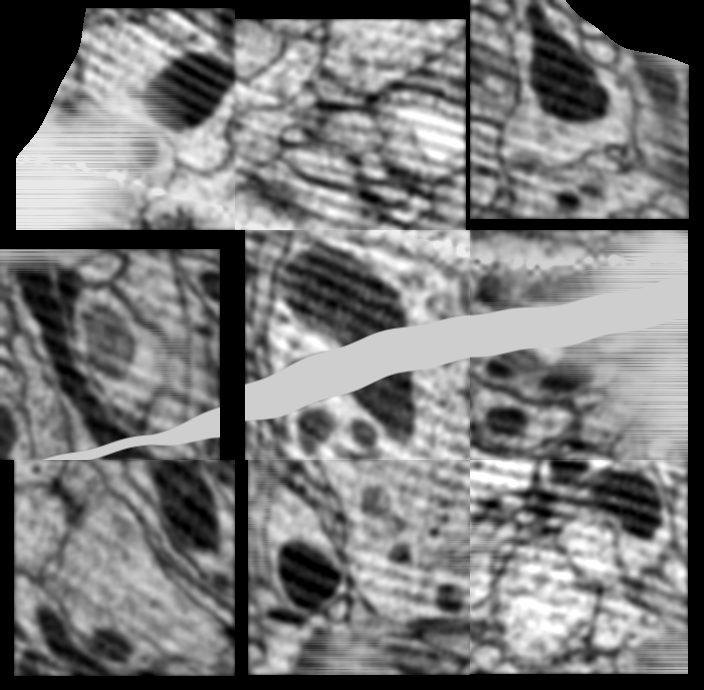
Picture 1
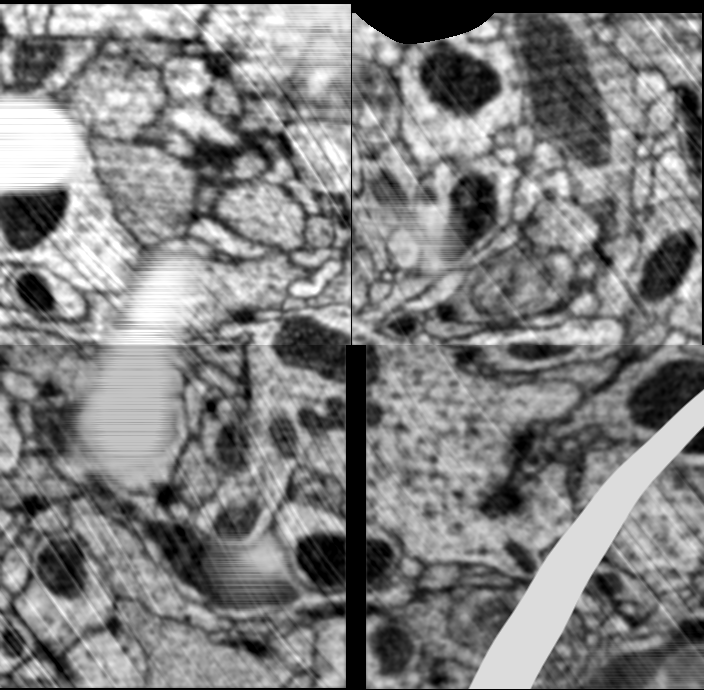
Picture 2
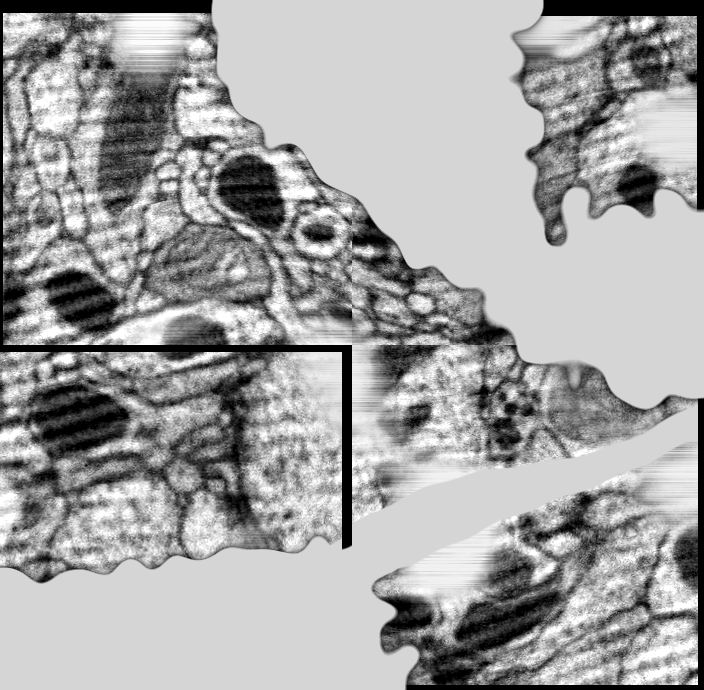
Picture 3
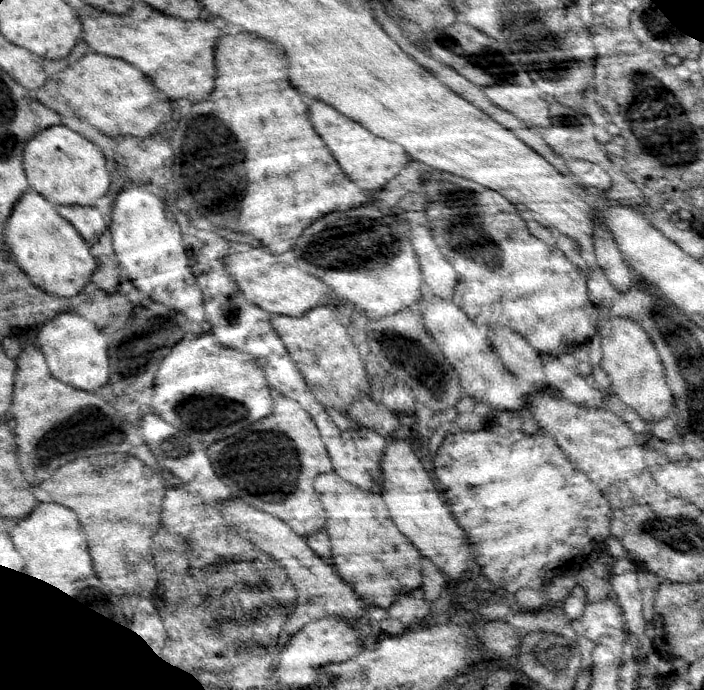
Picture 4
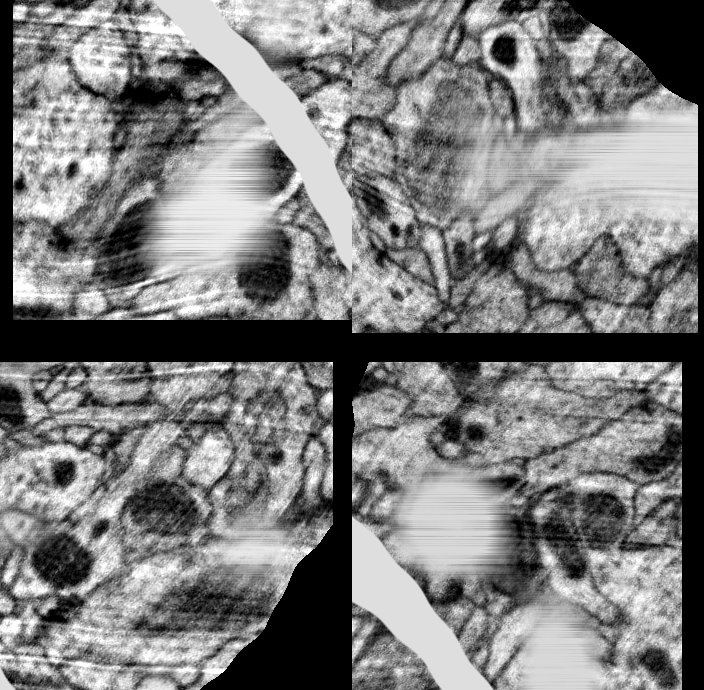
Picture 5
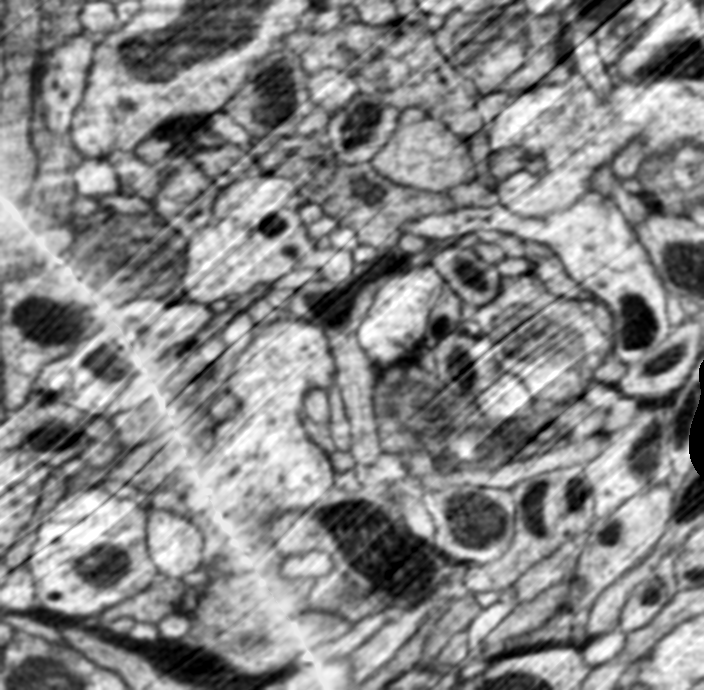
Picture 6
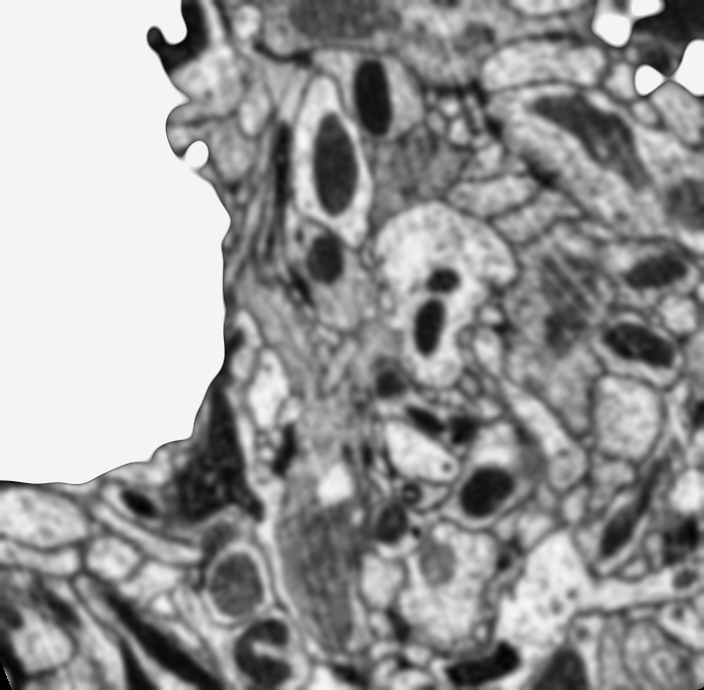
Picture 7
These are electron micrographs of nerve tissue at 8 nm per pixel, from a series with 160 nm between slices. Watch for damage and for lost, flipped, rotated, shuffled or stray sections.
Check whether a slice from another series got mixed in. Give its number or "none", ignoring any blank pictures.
4

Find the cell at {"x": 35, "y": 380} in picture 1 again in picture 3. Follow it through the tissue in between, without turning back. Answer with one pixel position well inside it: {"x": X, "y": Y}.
{"x": 618, "y": 580}

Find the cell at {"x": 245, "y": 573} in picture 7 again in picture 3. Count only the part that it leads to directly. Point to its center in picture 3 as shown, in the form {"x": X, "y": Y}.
{"x": 406, "y": 394}

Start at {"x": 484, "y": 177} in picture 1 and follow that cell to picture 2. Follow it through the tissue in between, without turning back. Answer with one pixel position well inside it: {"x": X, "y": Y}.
{"x": 404, "y": 252}

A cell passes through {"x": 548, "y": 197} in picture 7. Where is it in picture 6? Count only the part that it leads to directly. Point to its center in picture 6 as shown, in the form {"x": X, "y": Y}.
{"x": 229, "y": 166}

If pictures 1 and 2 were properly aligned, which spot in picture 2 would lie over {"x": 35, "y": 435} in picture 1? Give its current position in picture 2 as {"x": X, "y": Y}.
{"x": 102, "y": 566}

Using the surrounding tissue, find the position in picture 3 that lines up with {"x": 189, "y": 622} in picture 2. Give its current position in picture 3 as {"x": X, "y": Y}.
{"x": 560, "y": 647}

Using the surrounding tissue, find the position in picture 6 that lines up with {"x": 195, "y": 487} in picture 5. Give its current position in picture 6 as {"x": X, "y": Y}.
{"x": 303, "y": 96}

